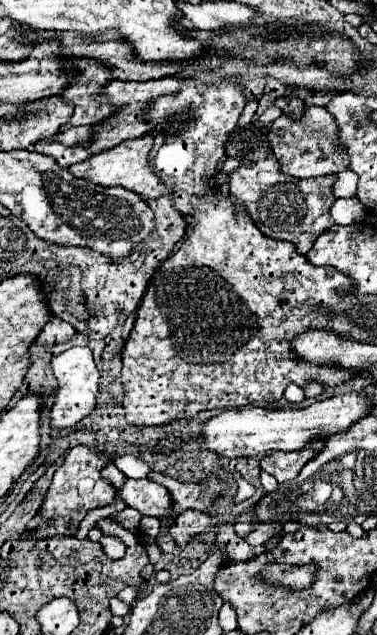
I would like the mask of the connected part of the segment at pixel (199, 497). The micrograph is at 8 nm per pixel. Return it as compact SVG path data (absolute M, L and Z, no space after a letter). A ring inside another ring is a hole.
M152 471L148 475L148 479L154 481L154 483L164 485L170 491L172 503L174 503L174 507L172 507L174 517L180 515L186 509L210 511L210 507L216 501L216 497L226 489L226 485L222 481L218 481L216 477L206 479L206 487L202 483L198 483L198 485L194 485L194 483L182 483L178 479L172 479L172 477L168 477L164 473L156 473L156 471Z

